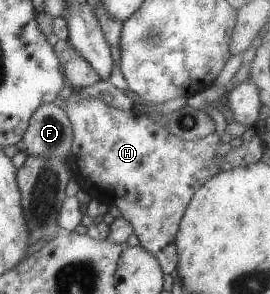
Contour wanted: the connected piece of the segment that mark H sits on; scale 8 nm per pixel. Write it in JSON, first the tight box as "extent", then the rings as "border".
{"extent":[63,91,232,275],"border":[[[73,91],[63,101],[63,111],[73,130],[69,150],[71,178],[91,199],[102,200],[106,205],[116,208],[119,215],[130,223],[133,234],[139,240],[139,245],[156,258],[162,273],[173,275],[177,266],[174,241],[180,219],[198,187],[221,171],[221,162],[224,161],[224,157],[232,150],[232,147],[229,143],[222,143],[216,133],[198,140],[180,140],[146,114],[133,112],[132,109],[116,110],[105,105],[101,100],[93,98],[76,100],[76,94],[76,91]]]}

